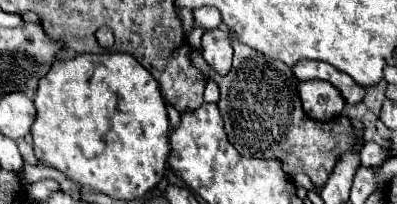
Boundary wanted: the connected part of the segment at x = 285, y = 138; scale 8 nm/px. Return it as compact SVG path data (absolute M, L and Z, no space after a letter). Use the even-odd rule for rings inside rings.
M232 40L234 64L232 70L220 78L202 56L192 54L192 62L210 74L220 86L218 110L224 120L224 130L230 144L248 158L274 158L282 162L286 174L304 172L316 188L322 188L334 168L340 154L354 148L354 132L348 118L336 118L334 122L314 122L302 110L298 96L298 80L284 62L264 58L264 54Z

